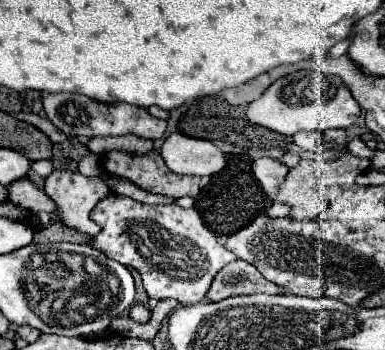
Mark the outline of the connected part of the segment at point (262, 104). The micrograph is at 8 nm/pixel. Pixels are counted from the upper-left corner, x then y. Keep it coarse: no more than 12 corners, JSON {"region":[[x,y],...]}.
{"region":[[299,70],[249,104],[253,124],[293,136],[349,128],[361,108],[331,74]]}

